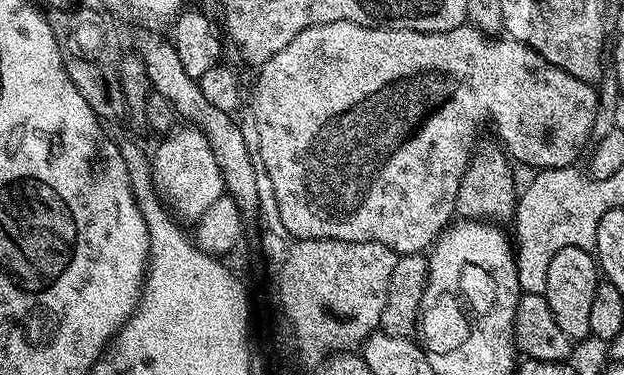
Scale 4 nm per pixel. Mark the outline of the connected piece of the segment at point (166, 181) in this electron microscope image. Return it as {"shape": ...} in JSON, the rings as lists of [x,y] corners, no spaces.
{"shape":[[[179,125],[159,143],[159,148],[150,156],[151,173],[166,206],[180,219],[198,221],[205,209],[225,194],[221,169],[209,141],[197,128]]]}

